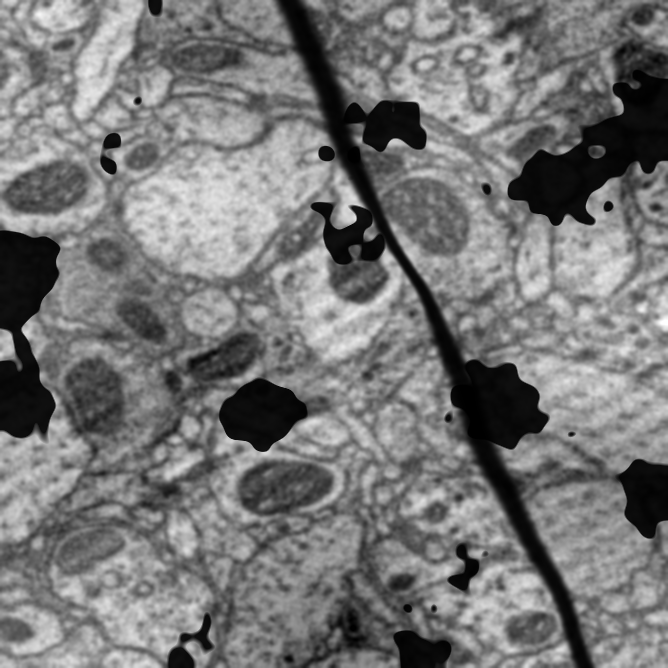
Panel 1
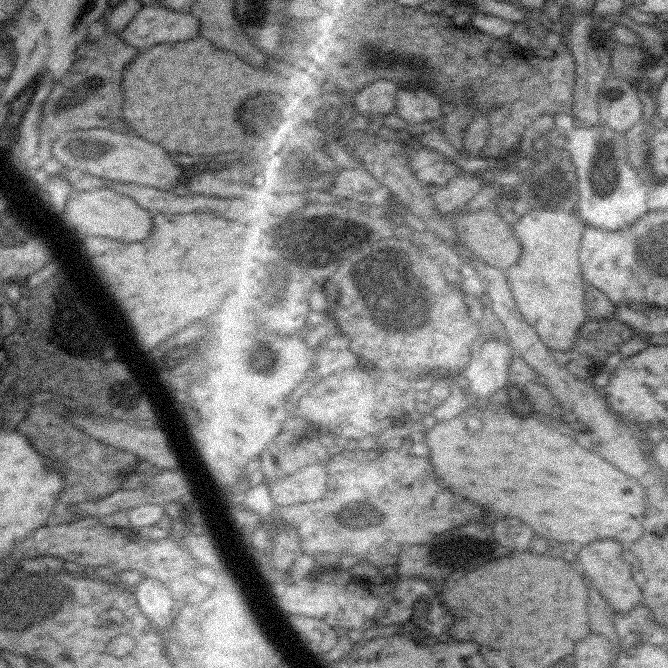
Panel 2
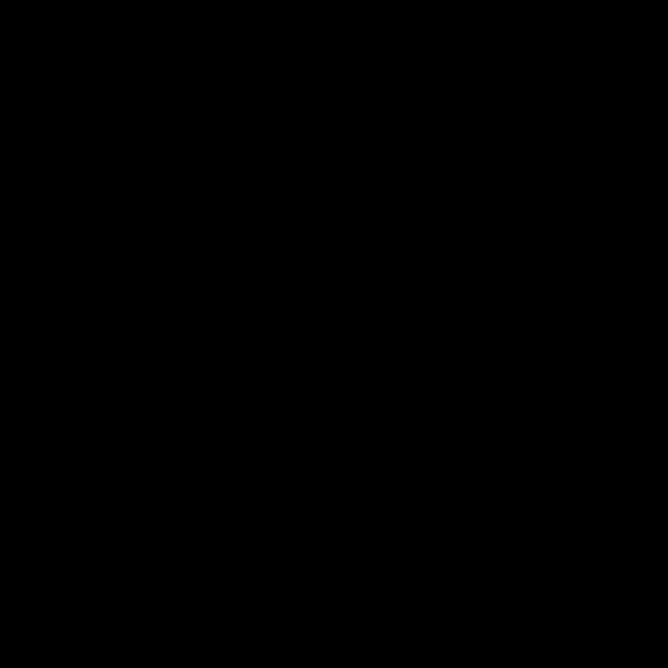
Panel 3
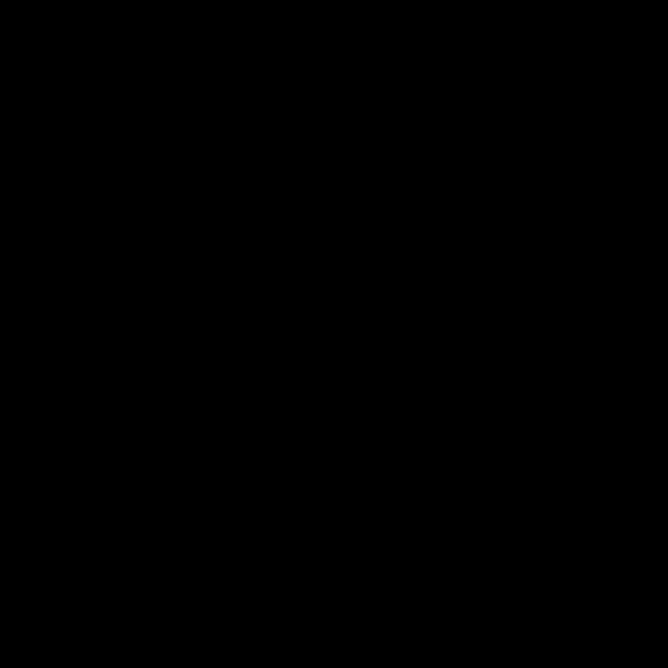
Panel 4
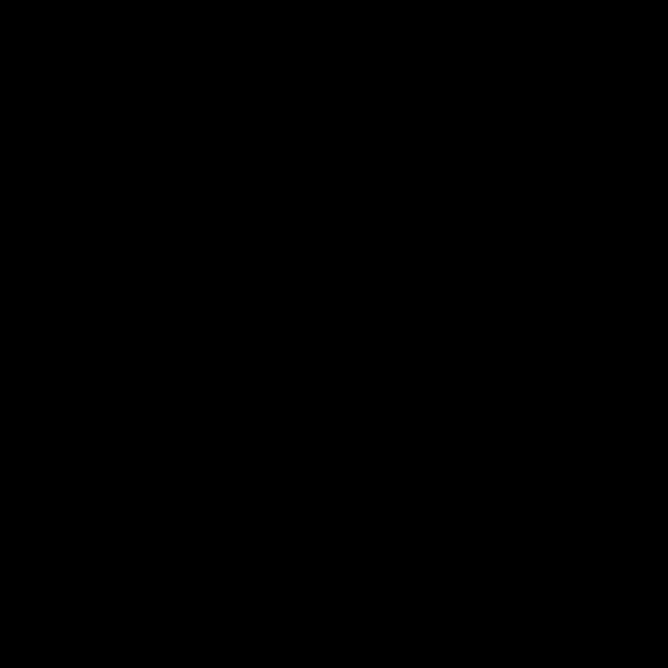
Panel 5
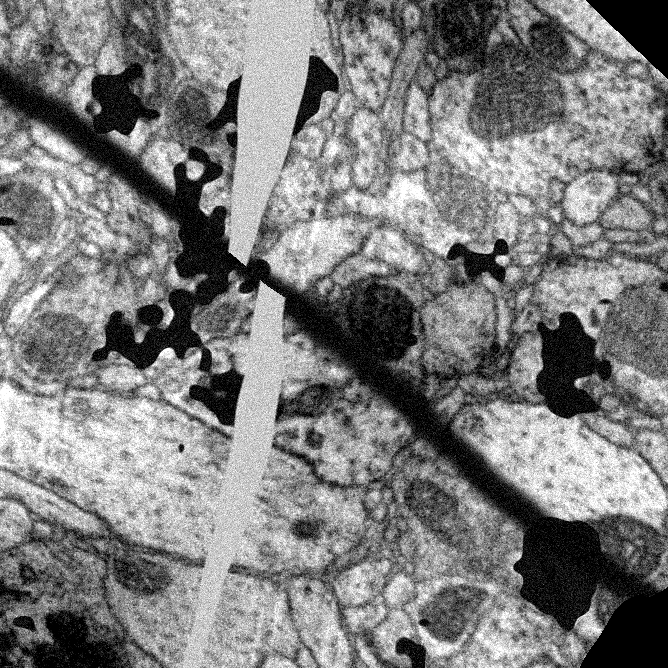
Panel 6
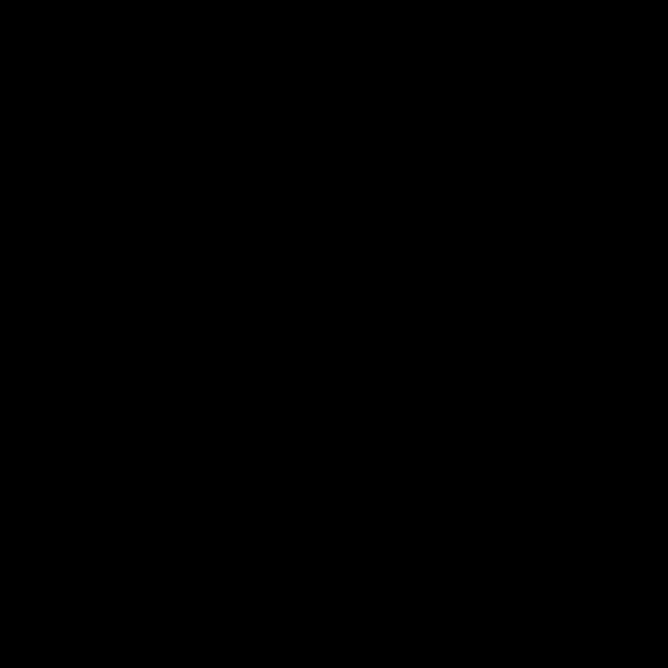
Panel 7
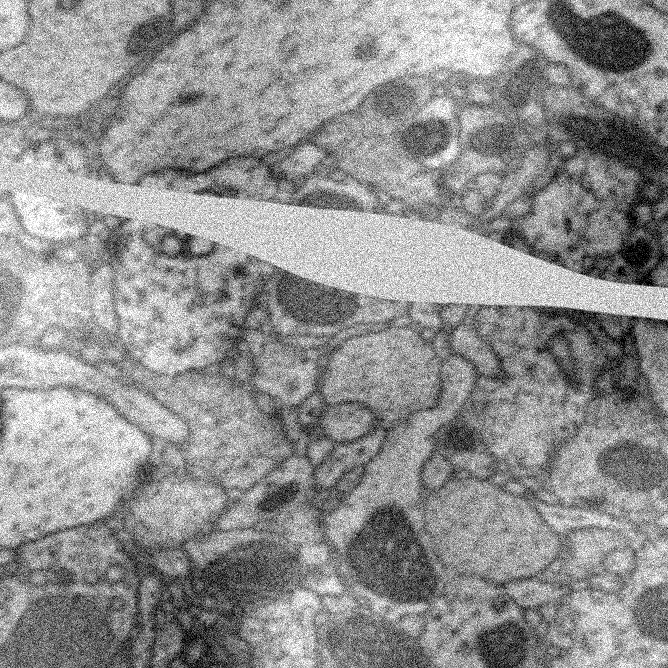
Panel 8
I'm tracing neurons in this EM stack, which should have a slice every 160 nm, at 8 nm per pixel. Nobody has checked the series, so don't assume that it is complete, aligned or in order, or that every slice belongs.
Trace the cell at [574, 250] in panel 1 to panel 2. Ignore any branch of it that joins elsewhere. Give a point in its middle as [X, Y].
[547, 285]

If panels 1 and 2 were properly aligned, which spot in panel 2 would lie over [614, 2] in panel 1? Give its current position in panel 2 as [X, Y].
[587, 74]

